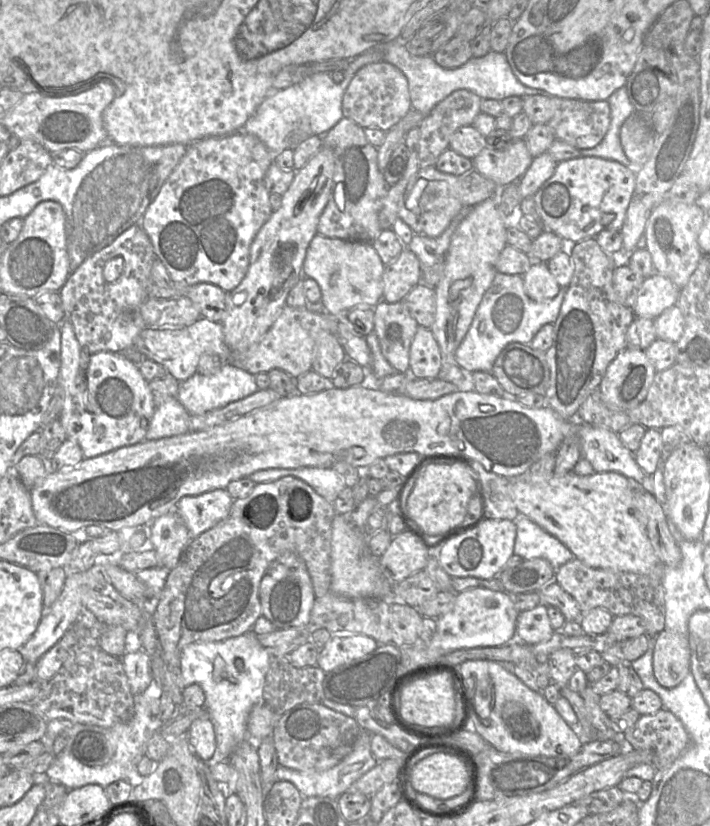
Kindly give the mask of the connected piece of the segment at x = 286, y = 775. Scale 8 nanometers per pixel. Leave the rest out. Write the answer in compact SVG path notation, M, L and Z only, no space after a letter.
M360 728L360 733L350 752L338 764L329 769L301 771L279 765L275 773L276 780L292 783L304 798L317 796L338 799L343 793L349 791L360 777L378 764L379 761L371 751L371 736L371 733Z

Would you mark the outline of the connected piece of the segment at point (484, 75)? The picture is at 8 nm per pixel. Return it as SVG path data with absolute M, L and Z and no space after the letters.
M395 40L381 46L382 61L396 66L407 78L411 108L424 114L429 113L439 102L459 89L469 90L481 99L501 101L509 96L548 95L541 89L523 85L514 75L503 52L490 51L480 58L472 57L460 67L447 69L439 66L433 55L415 56L405 48L402 40Z

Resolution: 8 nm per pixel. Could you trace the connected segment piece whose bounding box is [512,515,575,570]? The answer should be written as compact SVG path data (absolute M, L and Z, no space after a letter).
M518 515L512 521L517 526L514 554L521 556L524 560L543 558L557 570L575 558L562 542L528 517Z

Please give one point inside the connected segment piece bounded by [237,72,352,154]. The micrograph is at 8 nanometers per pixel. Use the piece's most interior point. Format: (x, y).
(285, 118)

